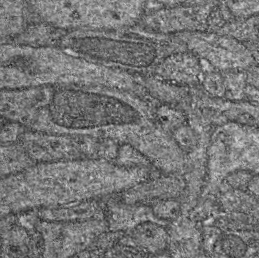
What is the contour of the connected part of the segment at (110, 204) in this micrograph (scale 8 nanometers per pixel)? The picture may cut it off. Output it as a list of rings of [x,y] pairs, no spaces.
[[[110,195],[105,199],[106,220],[109,231],[123,231],[130,234],[142,223],[153,223],[166,228],[170,221],[156,217],[148,205],[127,205],[119,195]]]

